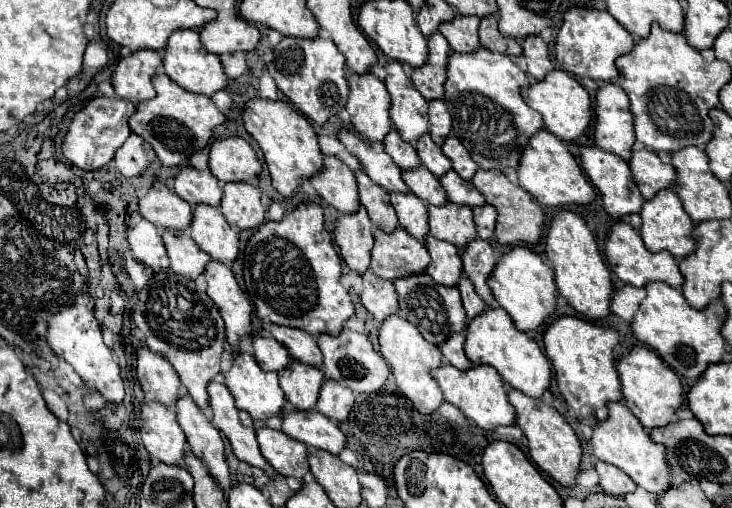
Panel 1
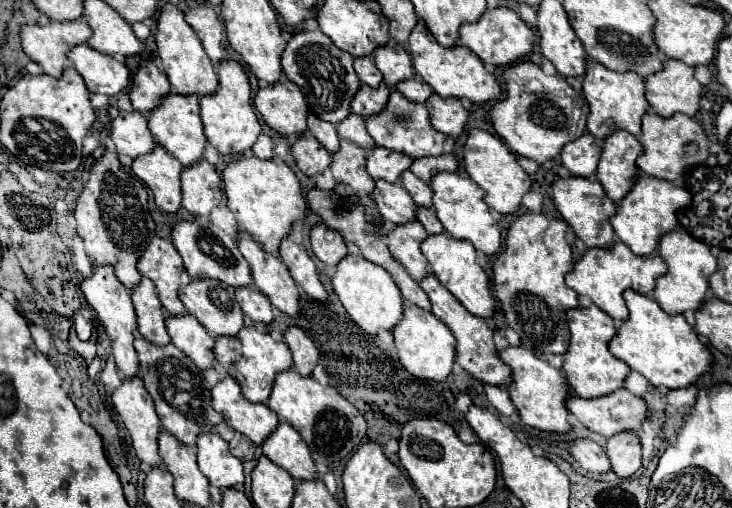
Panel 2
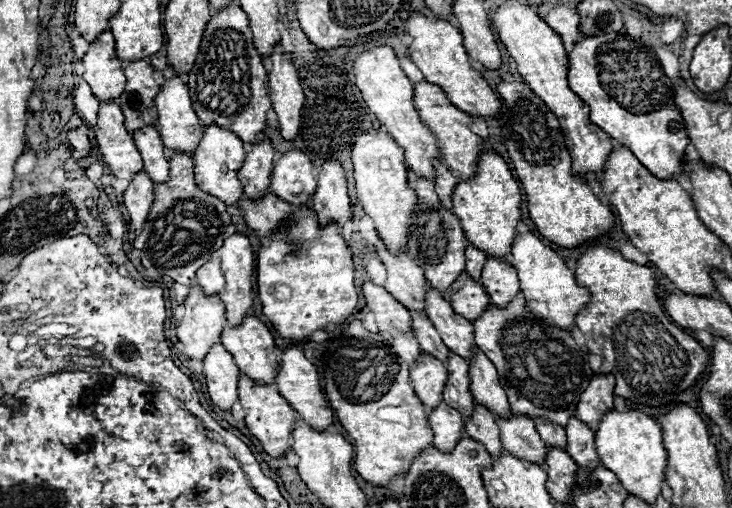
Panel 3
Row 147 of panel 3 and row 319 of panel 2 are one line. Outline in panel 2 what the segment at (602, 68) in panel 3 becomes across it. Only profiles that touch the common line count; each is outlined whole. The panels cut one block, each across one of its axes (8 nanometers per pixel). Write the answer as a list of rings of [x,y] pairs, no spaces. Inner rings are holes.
[[[630,288],[624,290],[622,296],[630,316],[620,324],[616,336],[608,344],[610,352],[618,360],[640,372],[652,386],[664,388],[686,388],[688,384],[694,384],[698,376],[710,370],[712,356],[682,314],[666,314],[652,298]]]

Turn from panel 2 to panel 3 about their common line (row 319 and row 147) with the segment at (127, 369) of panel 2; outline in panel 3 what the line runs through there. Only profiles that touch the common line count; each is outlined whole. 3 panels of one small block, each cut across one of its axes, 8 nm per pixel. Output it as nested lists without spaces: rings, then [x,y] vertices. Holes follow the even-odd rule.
[[[100,102],[94,132],[110,172],[116,178],[132,180],[134,172],[140,172],[144,164],[132,134],[128,134],[124,128],[124,114],[116,102]]]

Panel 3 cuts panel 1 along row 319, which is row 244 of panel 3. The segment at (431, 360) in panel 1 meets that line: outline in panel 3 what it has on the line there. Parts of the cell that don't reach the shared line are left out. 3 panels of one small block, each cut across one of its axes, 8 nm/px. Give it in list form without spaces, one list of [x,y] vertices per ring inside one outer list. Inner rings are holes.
[[[380,126],[376,130],[356,134],[350,160],[354,164],[356,196],[362,208],[374,220],[376,230],[380,238],[384,240],[384,244],[392,252],[404,250],[402,244],[406,244],[406,220],[410,220],[410,212],[418,208],[418,198],[414,190],[410,190],[408,180],[406,180],[404,150],[398,144],[394,144],[392,136]]]

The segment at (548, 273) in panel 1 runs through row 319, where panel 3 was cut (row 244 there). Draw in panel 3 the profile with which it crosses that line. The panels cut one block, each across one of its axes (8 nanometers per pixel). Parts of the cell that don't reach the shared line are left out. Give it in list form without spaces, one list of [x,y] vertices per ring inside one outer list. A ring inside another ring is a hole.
[[[528,230],[514,238],[510,264],[518,272],[520,290],[526,296],[530,312],[546,320],[548,324],[558,324],[558,328],[572,328],[576,312],[586,306],[586,302],[590,300],[590,292],[584,286],[578,286],[574,274],[566,268],[564,258]]]

